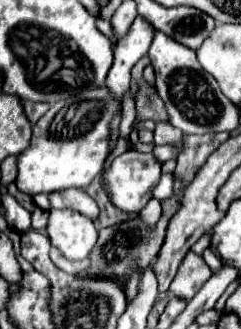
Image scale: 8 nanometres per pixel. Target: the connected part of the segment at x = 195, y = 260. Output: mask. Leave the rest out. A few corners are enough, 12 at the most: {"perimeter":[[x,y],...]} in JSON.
{"perimeter":[[188,251],[170,285],[176,297],[190,301],[212,271],[200,255]]}

